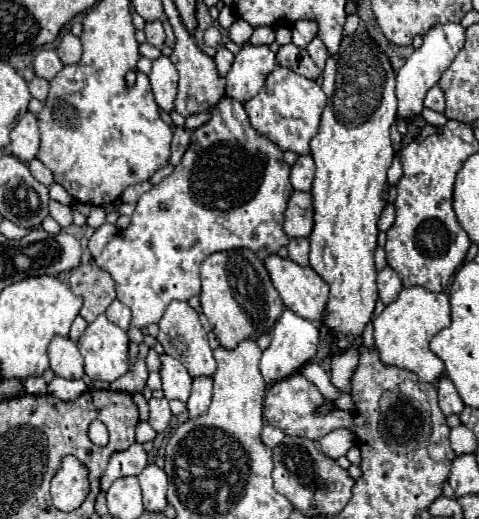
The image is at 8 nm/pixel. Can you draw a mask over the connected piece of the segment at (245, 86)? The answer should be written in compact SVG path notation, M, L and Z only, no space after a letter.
M242 44L234 56L230 72L226 74L226 96L238 102L254 98L274 68L274 52L270 52L268 46Z

